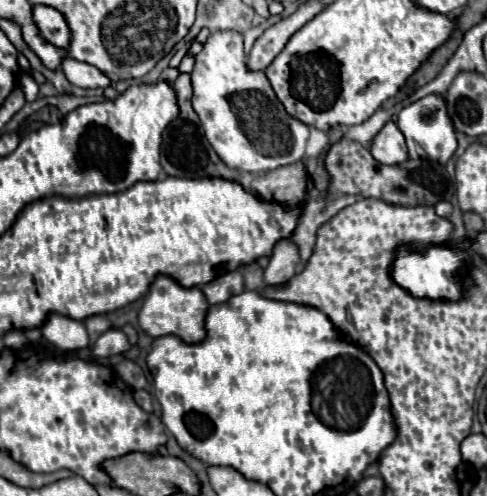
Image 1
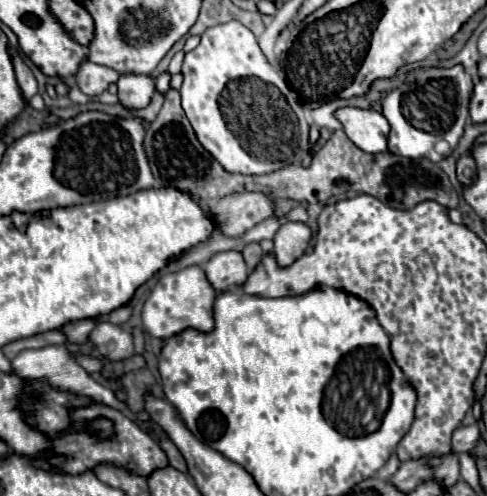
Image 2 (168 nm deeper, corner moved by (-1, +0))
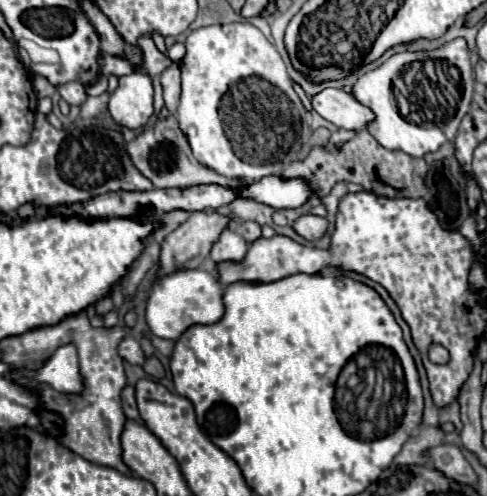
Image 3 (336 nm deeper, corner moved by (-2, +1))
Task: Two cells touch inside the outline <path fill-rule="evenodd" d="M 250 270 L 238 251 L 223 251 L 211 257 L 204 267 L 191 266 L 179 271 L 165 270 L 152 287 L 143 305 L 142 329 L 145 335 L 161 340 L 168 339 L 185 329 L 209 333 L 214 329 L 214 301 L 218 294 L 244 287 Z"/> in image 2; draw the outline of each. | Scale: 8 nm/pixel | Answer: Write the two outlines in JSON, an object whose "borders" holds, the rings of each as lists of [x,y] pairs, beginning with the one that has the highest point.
{"borders":[[[[223,251],[211,257],[203,267],[207,281],[217,294],[244,287],[250,270],[238,251]]],[[[202,266],[185,267],[179,271],[165,270],[152,287],[143,305],[142,329],[145,335],[161,340],[168,339],[185,329],[209,333],[214,329],[214,301],[217,292],[210,286]]]]}

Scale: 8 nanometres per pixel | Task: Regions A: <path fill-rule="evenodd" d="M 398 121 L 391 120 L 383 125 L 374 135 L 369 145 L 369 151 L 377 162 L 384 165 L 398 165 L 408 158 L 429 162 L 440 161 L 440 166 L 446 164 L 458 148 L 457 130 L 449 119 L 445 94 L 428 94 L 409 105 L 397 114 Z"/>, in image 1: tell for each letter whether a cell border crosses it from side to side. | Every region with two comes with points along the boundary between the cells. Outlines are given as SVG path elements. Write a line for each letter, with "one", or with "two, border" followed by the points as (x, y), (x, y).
A: two, border (395, 122), (404, 137), (409, 157)

